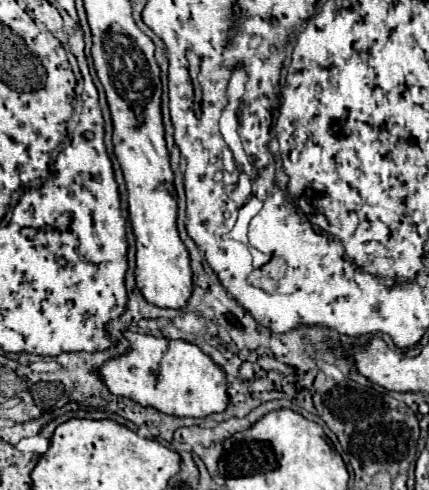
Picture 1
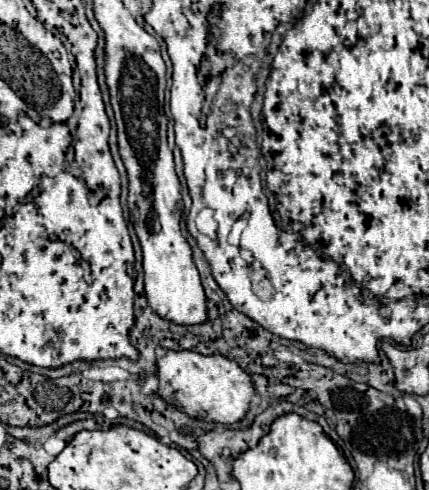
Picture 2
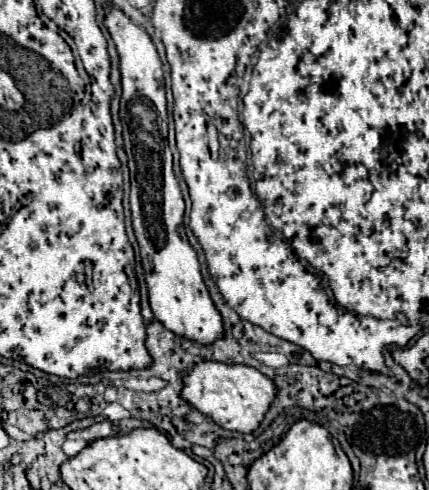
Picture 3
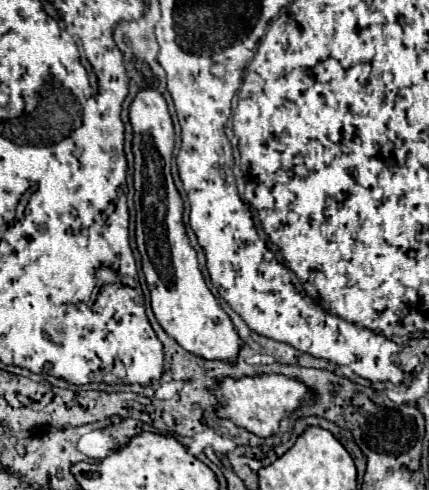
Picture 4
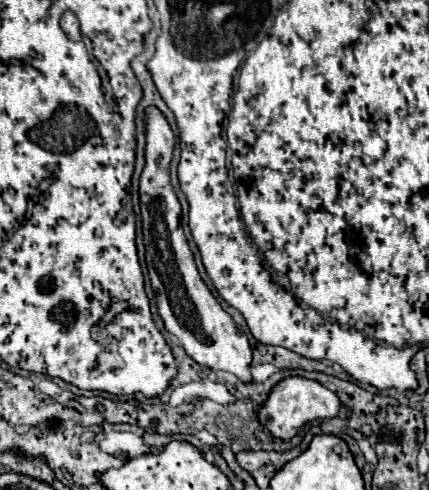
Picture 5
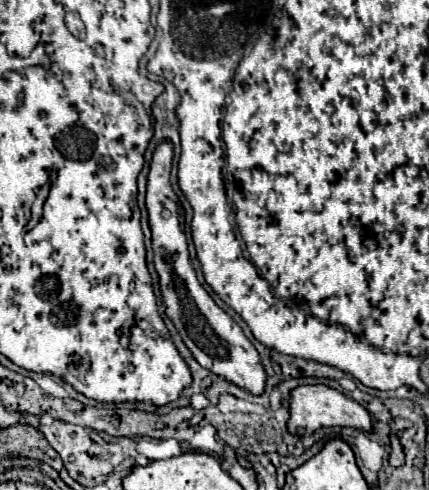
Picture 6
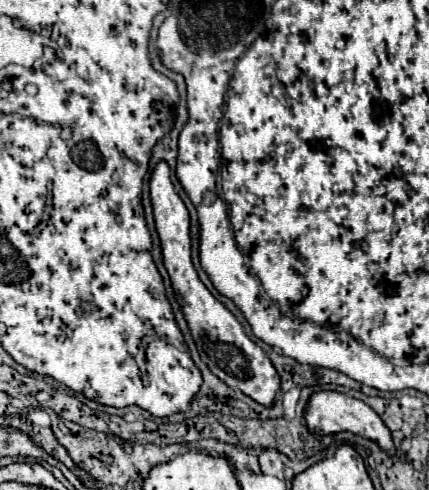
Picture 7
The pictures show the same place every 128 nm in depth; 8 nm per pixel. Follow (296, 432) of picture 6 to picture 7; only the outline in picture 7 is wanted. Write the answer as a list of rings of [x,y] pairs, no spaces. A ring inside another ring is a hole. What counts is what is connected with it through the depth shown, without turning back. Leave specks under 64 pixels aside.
[[[320,390],[320,392],[312,392],[308,398],[308,404],[304,408],[304,420],[306,420],[306,428],[312,434],[336,434],[336,432],[352,432],[370,440],[376,440],[380,444],[380,448],[384,448],[388,454],[394,454],[394,444],[392,444],[392,436],[390,430],[384,426],[384,422],[380,420],[380,416],[362,400],[356,398],[346,398],[340,392],[332,392],[332,390]]]

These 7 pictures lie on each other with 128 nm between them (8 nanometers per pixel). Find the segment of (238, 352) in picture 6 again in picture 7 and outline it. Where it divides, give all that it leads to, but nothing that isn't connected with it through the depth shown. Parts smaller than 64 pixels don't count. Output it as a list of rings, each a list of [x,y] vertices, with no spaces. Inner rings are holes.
[[[160,160],[158,166],[152,172],[150,178],[150,200],[154,208],[154,222],[156,232],[162,246],[162,258],[164,268],[168,270],[176,300],[180,302],[180,310],[186,318],[186,324],[190,328],[192,340],[198,348],[198,354],[202,362],[210,368],[214,376],[218,376],[222,382],[226,382],[230,388],[242,390],[246,396],[256,400],[258,404],[272,406],[278,390],[280,390],[280,378],[268,360],[268,356],[262,352],[260,346],[256,346],[242,330],[240,322],[232,312],[226,310],[222,302],[218,302],[208,288],[200,282],[192,258],[190,258],[190,216],[176,194],[172,182],[170,182],[170,166],[166,160]]]

